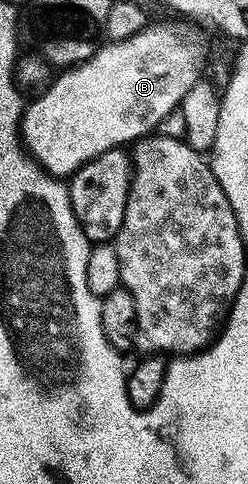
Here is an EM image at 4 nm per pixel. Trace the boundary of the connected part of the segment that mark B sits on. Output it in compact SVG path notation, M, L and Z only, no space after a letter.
M149 23L138 35L125 41L104 43L95 55L81 65L65 68L64 73L53 80L46 92L27 106L20 123L22 144L30 156L47 173L61 179L71 178L77 169L102 155L107 149L127 146L147 137L166 119L177 112L184 101L186 91L205 76L204 64L208 61L208 49L196 42L194 34L184 25L156 25Z

